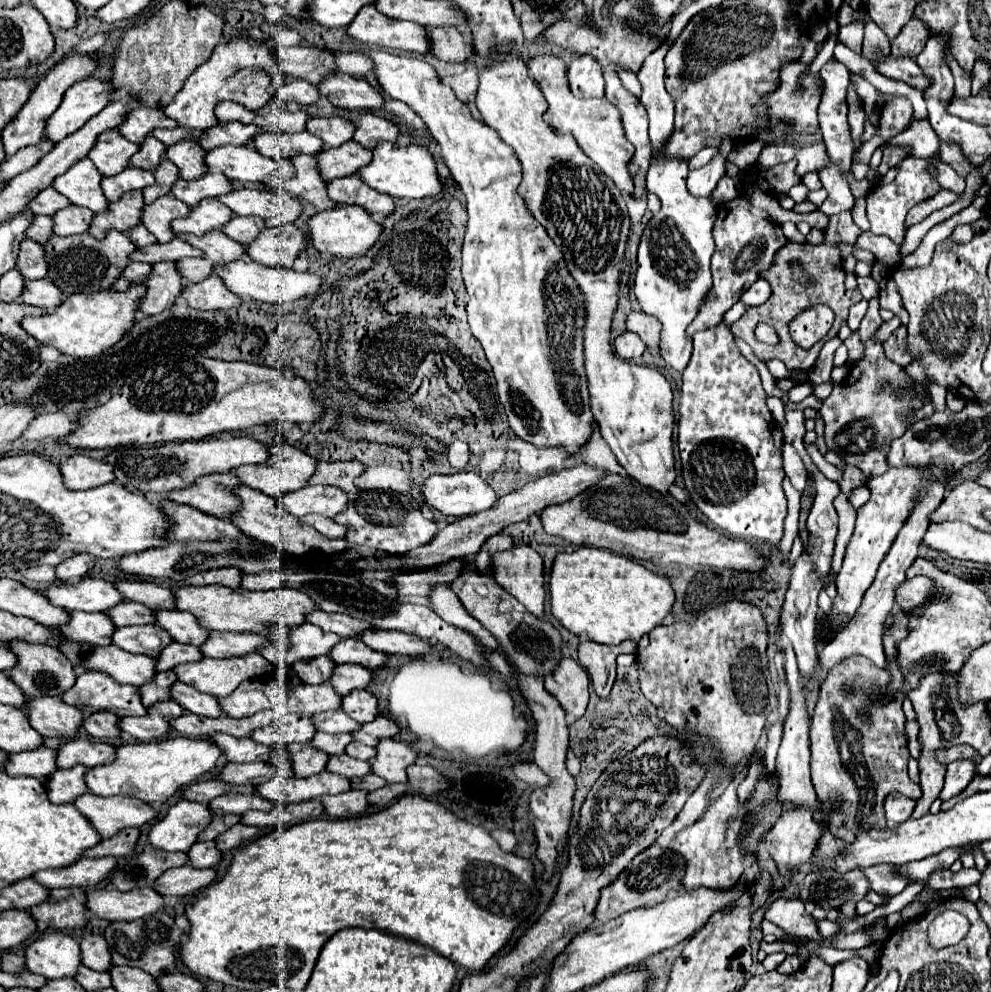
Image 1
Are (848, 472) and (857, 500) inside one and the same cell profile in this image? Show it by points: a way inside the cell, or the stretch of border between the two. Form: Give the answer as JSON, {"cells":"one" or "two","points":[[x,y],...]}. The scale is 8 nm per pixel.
{"cells":"two","points":[[849,500],[849,497],[851,497],[851,493],[853,493],[853,491],[857,489],[857,487],[861,487],[861,485],[867,484]]}

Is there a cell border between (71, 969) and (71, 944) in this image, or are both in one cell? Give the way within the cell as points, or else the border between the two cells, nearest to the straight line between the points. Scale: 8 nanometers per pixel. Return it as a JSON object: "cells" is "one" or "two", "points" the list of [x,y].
{"cells":"one","points":[[68,957]]}

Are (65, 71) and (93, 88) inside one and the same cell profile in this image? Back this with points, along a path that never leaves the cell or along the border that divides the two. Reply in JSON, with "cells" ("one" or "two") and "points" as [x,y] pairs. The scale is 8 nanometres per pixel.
{"cells":"two","points":[[43,138],[47,119],[49,119],[50,114],[53,114],[58,109],[67,89],[72,87],[77,81],[82,81],[91,76]]}

